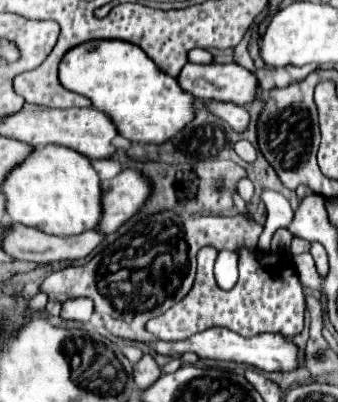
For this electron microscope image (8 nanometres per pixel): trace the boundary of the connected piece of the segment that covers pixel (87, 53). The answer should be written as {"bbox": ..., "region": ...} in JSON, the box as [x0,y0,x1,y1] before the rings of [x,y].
{"bbox":[59,40,195,142],"region":[[[93,40],[75,46],[59,64],[59,80],[67,90],[87,96],[93,108],[107,112],[119,134],[131,142],[171,140],[195,116],[195,98],[181,90],[177,78],[161,72],[139,46],[125,40]]]}

